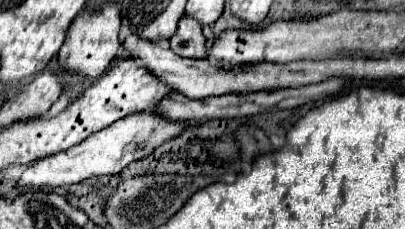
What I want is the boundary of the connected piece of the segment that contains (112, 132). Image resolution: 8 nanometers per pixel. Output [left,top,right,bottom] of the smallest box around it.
[17,113,183,189]

